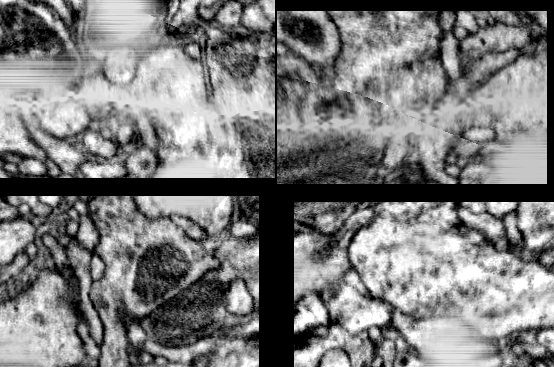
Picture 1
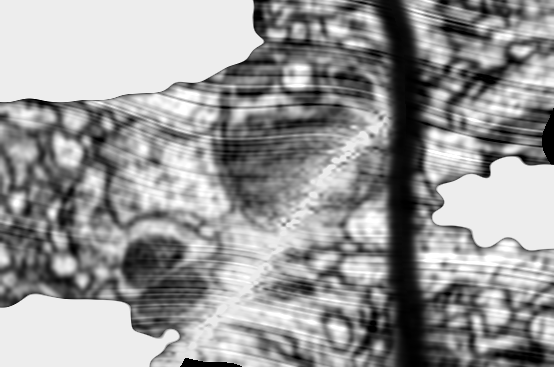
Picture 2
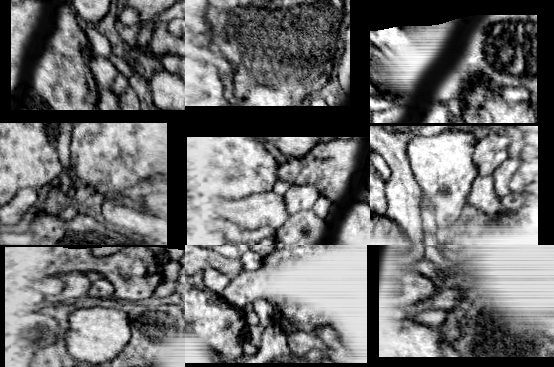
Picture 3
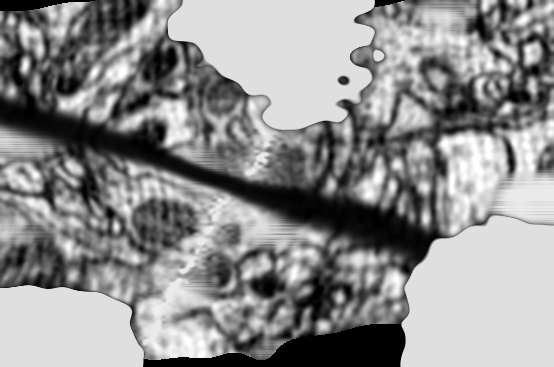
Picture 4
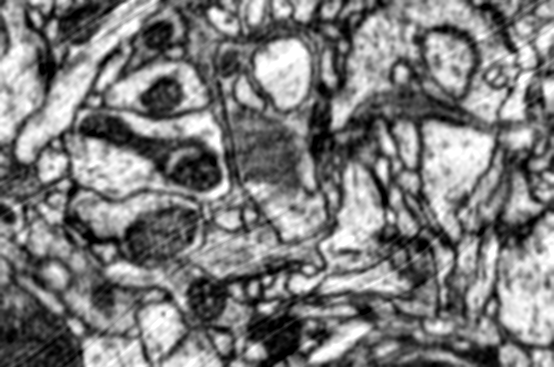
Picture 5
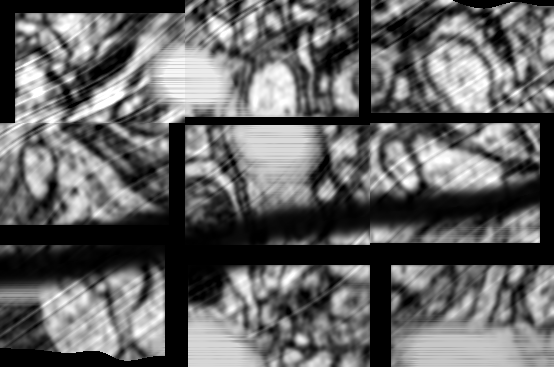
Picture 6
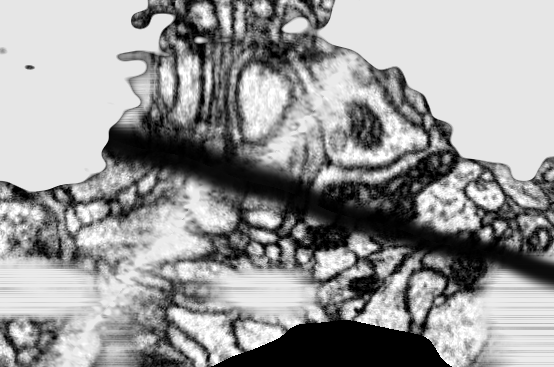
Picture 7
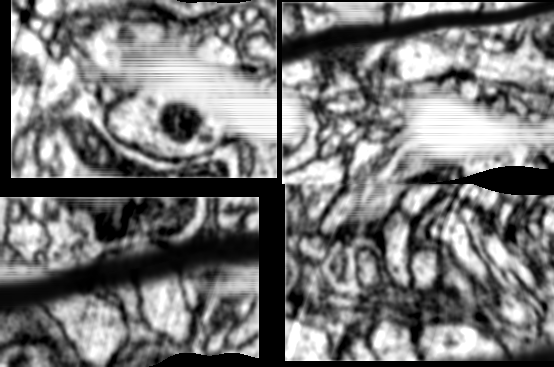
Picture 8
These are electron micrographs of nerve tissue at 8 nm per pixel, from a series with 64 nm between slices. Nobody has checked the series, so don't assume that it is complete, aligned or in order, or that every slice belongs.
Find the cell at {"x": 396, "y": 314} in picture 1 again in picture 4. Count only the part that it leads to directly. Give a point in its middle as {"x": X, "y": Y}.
{"x": 394, "y": 284}

